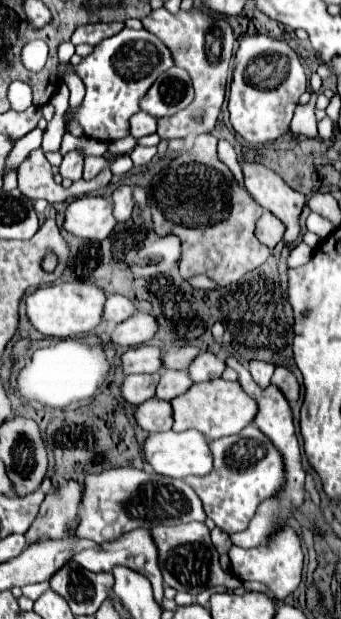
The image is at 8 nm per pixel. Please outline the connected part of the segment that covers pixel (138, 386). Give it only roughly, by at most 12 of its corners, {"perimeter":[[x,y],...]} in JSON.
{"perimeter":[[131,374],[123,382],[127,402],[155,396],[159,374]]}

